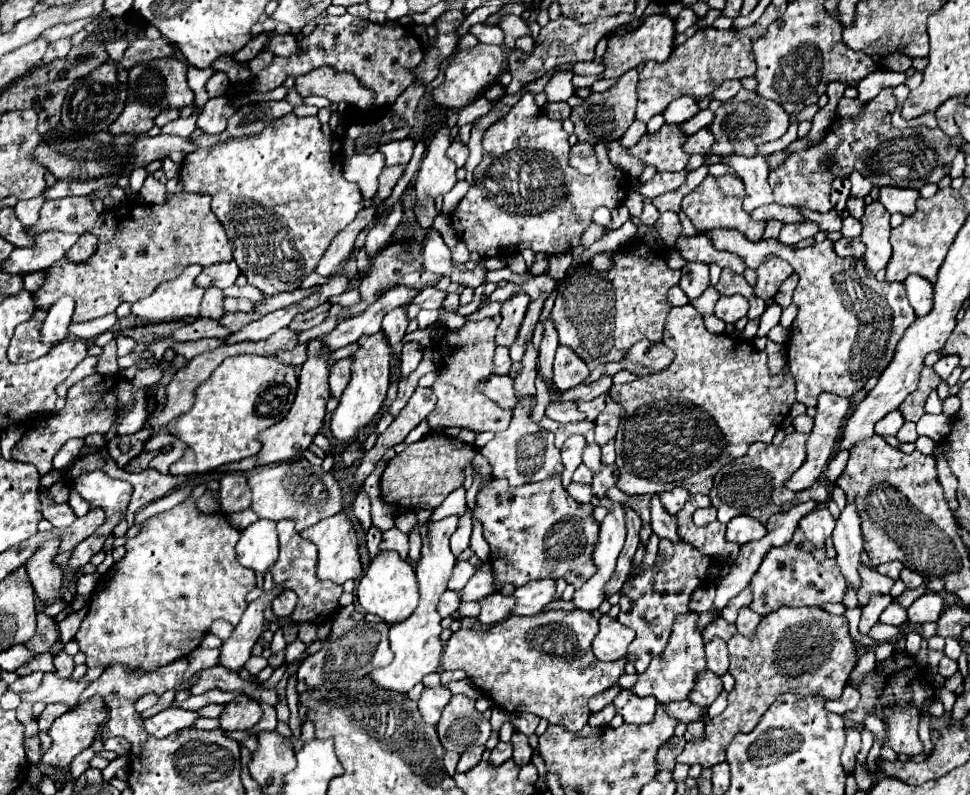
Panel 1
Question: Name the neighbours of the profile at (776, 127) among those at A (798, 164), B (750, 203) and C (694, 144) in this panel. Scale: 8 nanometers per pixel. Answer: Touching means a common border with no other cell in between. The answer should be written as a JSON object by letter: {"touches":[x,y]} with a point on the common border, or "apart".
{"A":"apart","B":{"touches":[740,155]},"C":{"touches":[715,136]}}

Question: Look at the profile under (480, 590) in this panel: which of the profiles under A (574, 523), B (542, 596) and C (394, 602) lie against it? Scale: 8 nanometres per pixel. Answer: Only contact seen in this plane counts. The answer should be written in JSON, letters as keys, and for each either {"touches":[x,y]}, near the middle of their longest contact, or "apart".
{"A":{"touches":[493,576]},"B":"apart","C":"apart"}

